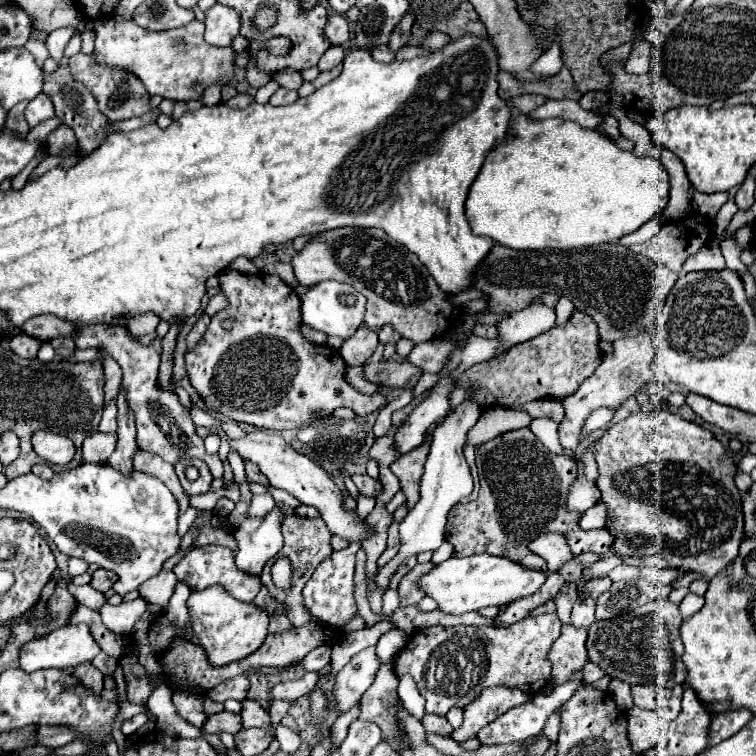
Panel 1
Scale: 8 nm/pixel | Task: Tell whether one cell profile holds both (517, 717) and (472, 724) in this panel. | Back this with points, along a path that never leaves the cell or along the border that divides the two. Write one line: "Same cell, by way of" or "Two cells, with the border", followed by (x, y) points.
Two cells, with the border (477, 737), (484, 726), (491, 724), (496, 718), (508, 712), (508, 710), (527, 702), (530, 696)

